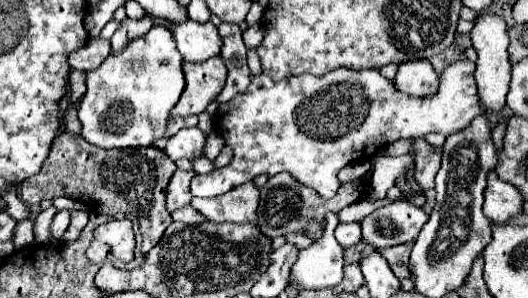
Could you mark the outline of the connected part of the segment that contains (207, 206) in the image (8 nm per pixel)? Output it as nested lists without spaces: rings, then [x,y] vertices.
[[[243,183],[229,193],[217,195],[215,199],[193,197],[191,207],[203,213],[209,221],[255,221],[255,211],[259,205],[259,189],[251,183]]]

